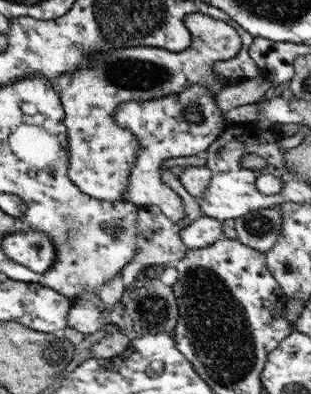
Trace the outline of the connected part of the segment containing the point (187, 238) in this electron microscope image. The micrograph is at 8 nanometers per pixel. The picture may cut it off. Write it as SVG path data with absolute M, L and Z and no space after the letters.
M201 215L181 229L180 236L188 250L205 248L224 237L223 222Z

